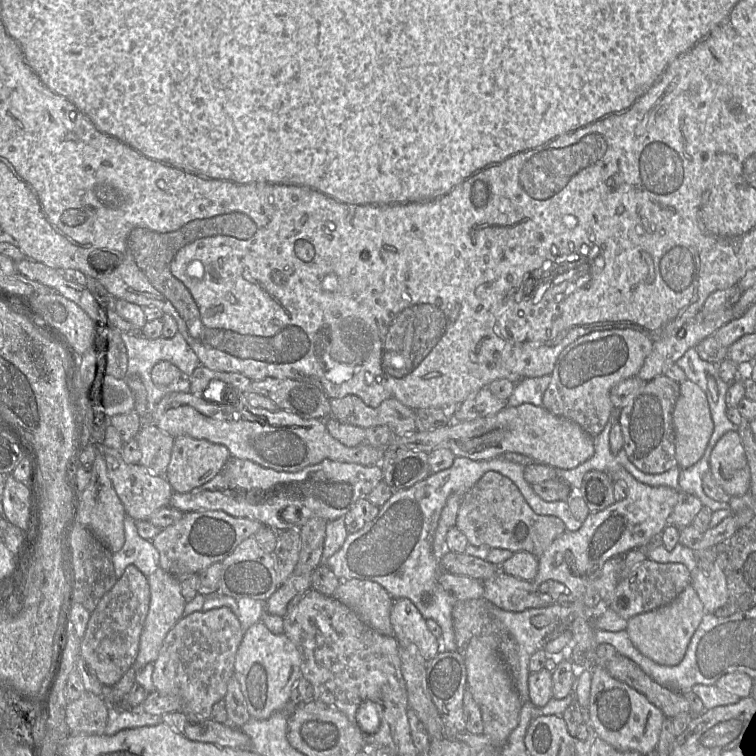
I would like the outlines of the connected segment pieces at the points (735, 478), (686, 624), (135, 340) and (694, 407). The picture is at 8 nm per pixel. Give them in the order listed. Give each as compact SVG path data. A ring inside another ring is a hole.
M737 430L726 432L712 449L710 472L731 497L740 497L749 492L750 469Z
M687 586L671 603L628 620L626 632L633 645L647 658L664 666L676 666L684 658L690 640L705 614L692 586Z
M178 332L171 338L159 337L149 339L140 333L121 333L122 340L125 343L128 353L128 369L127 375L138 375L146 386L148 393L148 414L149 420L152 421L152 412L156 404L167 394L172 392L190 392L190 380L194 370L200 365L200 361L196 353L189 346L185 337ZM166 360L176 365L183 373L183 376L169 385L157 385L151 377L152 368L159 361Z
M691 380L680 384L679 397L675 403L672 419L675 434L675 458L681 469L696 464L704 455L714 430L706 393Z

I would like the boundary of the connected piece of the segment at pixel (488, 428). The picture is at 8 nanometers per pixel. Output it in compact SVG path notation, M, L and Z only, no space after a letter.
M523 403L521 405L514 406L514 407L505 407L503 410L499 411L498 413L494 415L481 417L474 420L470 420L470 421L461 421L461 422L452 421L450 424L446 426L435 428L433 430L428 430L428 431L416 430L413 433L409 433L404 436L394 436L391 441L391 444L399 445L400 447L404 447L414 451L424 451L426 453L429 453L435 449L446 448L446 449L449 449L456 457L467 457L472 460L489 460L489 459L501 457L504 453L507 453L507 452L515 452L515 453L523 454L532 458L534 460L534 463L549 465L558 469L575 468L578 465L582 464L583 462L585 462L586 460L588 460L589 458L591 458L595 451L593 436L587 433L580 425L578 425L576 422L571 421L569 419L552 414L543 406L536 406L531 403Z

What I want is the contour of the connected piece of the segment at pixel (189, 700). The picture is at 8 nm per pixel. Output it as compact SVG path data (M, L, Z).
M226 606L184 615L166 636L154 662L152 681L155 691L175 697L181 704L181 711L191 721L212 720L213 706L224 699L228 682L234 675L236 654L244 633L238 617Z

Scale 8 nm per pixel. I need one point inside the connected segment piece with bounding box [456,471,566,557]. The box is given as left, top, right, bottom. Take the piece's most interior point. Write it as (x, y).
(494, 513)

